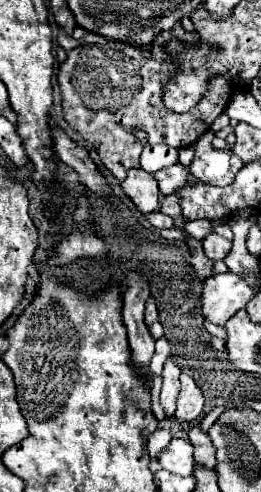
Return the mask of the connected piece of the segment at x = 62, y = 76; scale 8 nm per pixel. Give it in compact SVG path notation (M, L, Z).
M178 23L171 33L159 33L150 50L143 50L121 40L85 32L77 48L67 52L67 60L59 68L59 86L63 94L63 114L67 124L99 152L103 164L119 182L125 180L129 168L139 166L139 156L143 150L143 146L133 140L131 130L145 130L149 144L187 148L211 128L213 120L227 108L231 100L233 90L229 88L229 82L215 78L209 82L205 98L191 112L169 112L161 104L161 84L173 74L173 65L165 58L165 44L171 38L179 38L186 46L200 42L197 33L191 33L192 36L178 36L184 34L189 33Z

